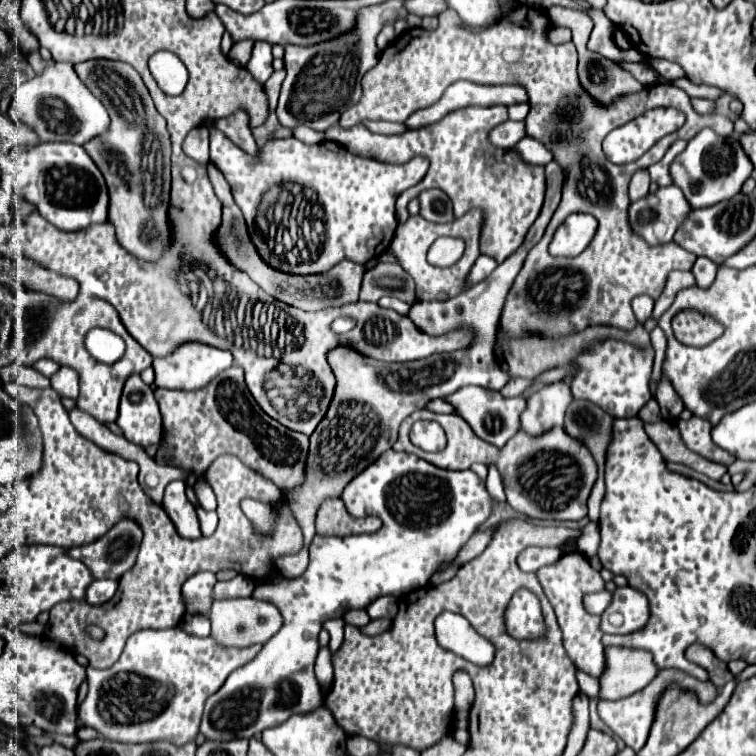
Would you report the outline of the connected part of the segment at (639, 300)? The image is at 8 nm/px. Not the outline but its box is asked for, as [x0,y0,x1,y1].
[632,295,654,321]

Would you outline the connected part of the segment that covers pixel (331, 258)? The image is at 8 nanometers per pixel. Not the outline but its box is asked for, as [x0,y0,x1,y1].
[206,119,428,273]

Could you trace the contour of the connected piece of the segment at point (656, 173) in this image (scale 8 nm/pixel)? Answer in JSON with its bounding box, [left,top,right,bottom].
[648,141,686,187]

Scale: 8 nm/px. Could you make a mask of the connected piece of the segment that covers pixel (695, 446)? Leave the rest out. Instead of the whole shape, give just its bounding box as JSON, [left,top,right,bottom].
[676,417,736,465]

